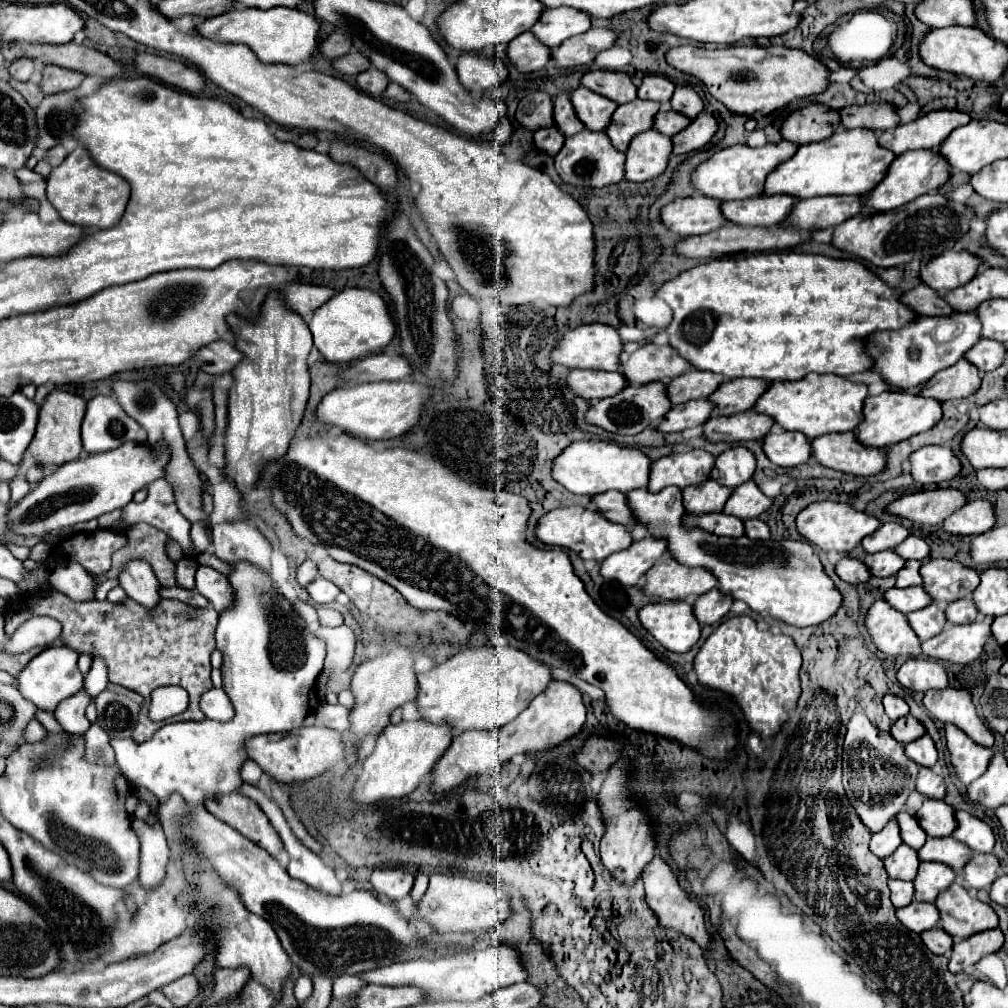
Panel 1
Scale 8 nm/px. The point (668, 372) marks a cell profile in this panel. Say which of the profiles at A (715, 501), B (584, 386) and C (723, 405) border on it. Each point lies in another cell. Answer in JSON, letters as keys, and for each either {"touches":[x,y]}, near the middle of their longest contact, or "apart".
{"A":"apart","B":{"touches":[624,377]},"C":"apart"}

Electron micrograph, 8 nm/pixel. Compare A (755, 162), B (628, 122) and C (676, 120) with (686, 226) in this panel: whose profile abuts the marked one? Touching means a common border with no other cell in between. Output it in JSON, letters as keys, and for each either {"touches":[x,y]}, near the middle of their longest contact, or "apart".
{"A":{"touches":[709,197]},"B":"apart","C":"apart"}

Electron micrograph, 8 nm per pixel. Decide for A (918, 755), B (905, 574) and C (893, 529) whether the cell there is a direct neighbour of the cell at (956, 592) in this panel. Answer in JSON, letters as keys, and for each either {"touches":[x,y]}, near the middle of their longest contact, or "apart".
{"A":"apart","B":{"touches":[920,573]},"C":"apart"}

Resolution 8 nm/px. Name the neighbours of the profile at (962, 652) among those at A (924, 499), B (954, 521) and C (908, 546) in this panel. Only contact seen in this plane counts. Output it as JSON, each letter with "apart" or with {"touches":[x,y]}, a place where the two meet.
{"A":"apart","B":"apart","C":"apart"}

